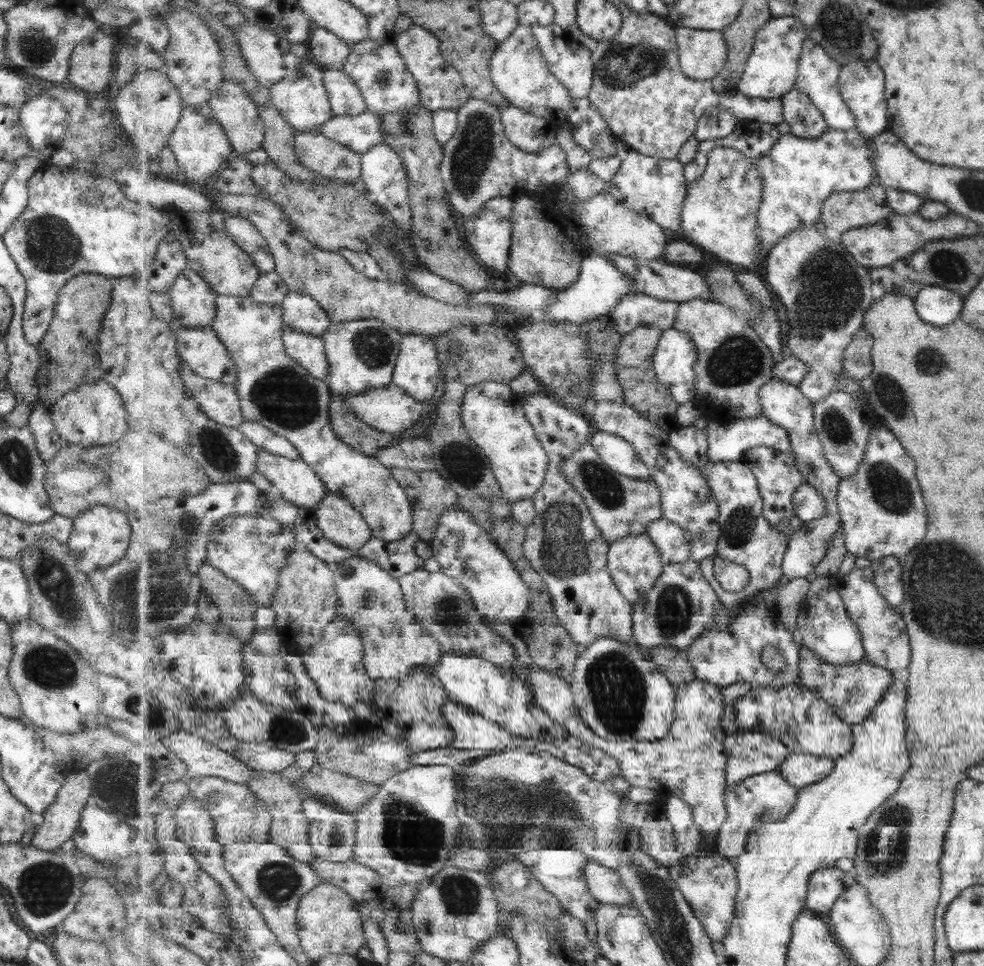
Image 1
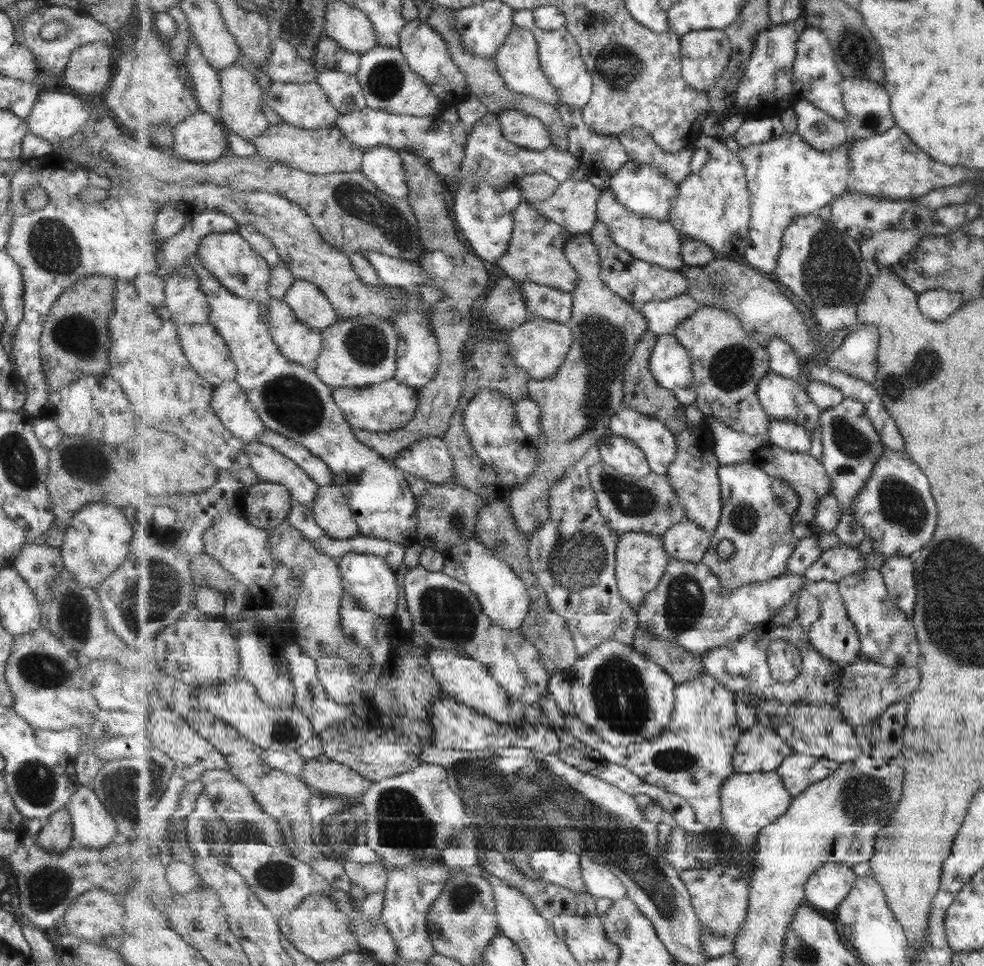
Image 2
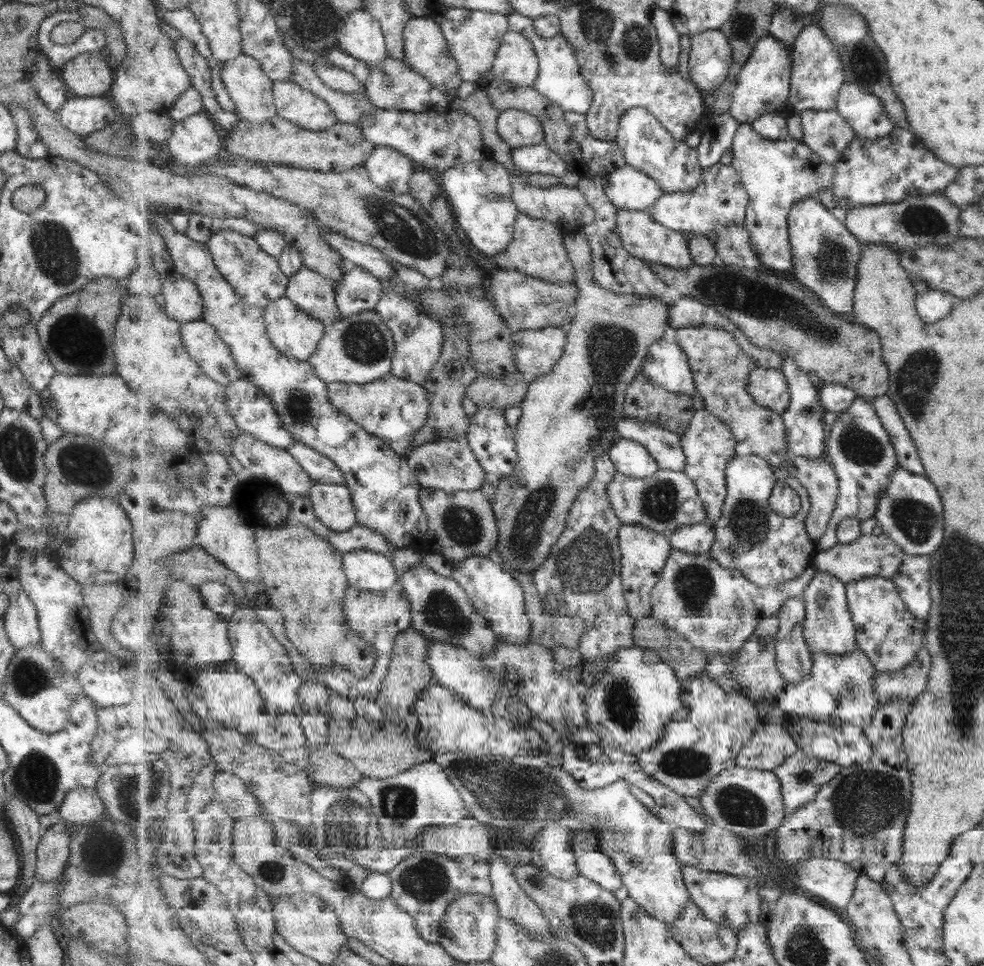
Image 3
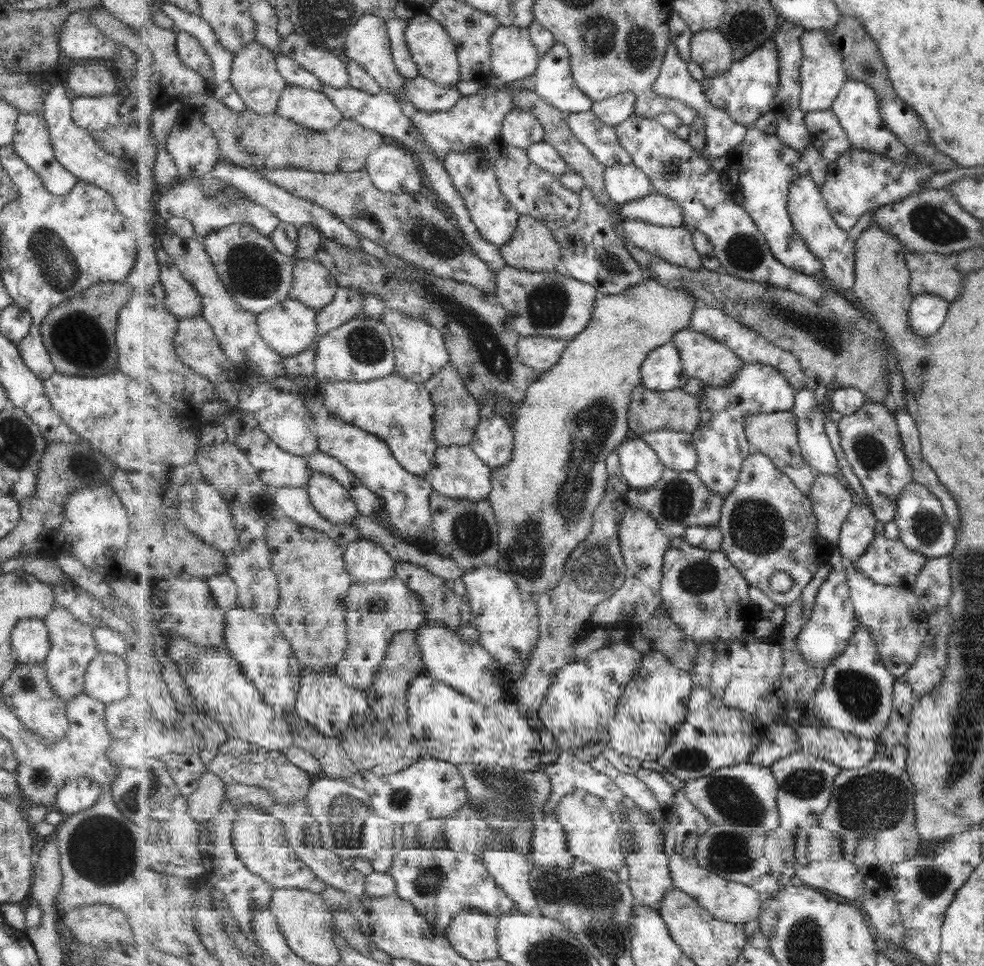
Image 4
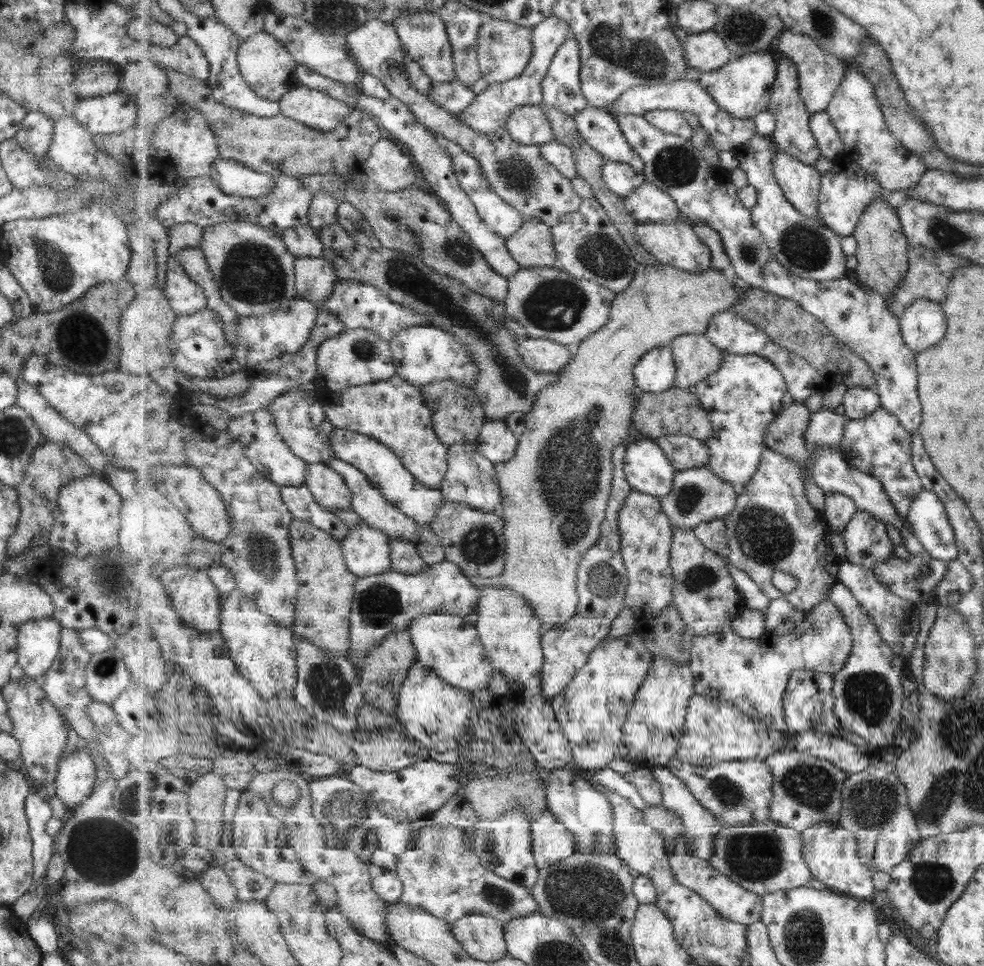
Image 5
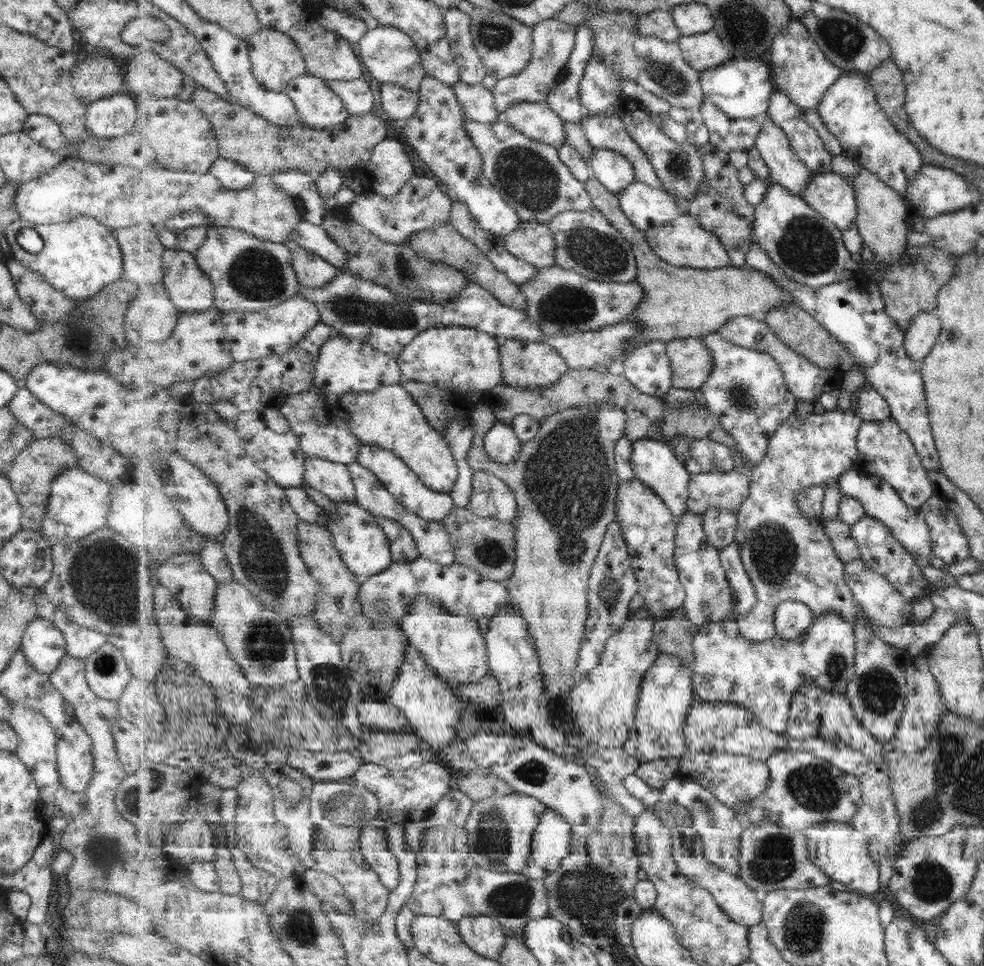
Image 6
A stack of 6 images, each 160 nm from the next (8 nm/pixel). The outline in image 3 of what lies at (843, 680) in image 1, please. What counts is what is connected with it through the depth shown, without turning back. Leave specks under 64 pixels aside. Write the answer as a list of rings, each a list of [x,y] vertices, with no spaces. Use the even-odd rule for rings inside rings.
[[[923,646],[915,662],[901,671],[895,673],[877,671],[874,686],[876,686],[876,696],[878,696],[880,706],[891,701],[894,697],[911,702],[919,699],[926,689],[930,666],[929,649]]]

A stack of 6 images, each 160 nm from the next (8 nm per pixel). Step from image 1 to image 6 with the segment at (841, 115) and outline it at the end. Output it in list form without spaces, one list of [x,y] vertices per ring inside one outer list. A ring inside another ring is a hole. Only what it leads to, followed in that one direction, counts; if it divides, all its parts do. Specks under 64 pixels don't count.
[[[793,18],[789,26],[776,36],[770,50],[768,63],[772,68],[775,87],[784,90],[803,110],[817,109],[824,94],[840,80],[844,72],[828,59],[809,29],[797,18]]]

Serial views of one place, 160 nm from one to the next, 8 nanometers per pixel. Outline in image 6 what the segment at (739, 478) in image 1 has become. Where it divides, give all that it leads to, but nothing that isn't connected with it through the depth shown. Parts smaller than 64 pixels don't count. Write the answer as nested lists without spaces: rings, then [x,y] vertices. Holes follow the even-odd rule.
[[[836,409],[825,411],[823,414],[811,414],[805,418],[795,415],[789,417],[778,429],[769,443],[768,454],[754,467],[750,479],[750,491],[748,499],[738,508],[736,517],[738,518],[738,533],[736,540],[741,545],[741,554],[744,567],[747,569],[759,602],[754,609],[745,616],[739,617],[737,624],[740,626],[740,633],[748,637],[749,640],[763,642],[777,637],[775,615],[776,608],[785,601],[797,601],[807,604],[815,616],[828,612],[836,612],[844,616],[853,626],[854,622],[861,619],[865,621],[873,630],[877,637],[889,641],[897,648],[907,651],[910,655],[925,653],[930,644],[936,643],[946,628],[953,626],[957,622],[965,622],[966,618],[962,612],[951,610],[934,609],[927,624],[917,624],[915,622],[904,624],[899,628],[887,628],[872,624],[858,603],[852,588],[845,580],[846,563],[840,559],[832,540],[825,532],[825,527],[819,521],[811,522],[800,509],[798,498],[800,494],[809,488],[814,488],[823,483],[837,480],[838,476],[845,474],[856,466],[856,458],[859,454],[857,448],[858,434],[864,420],[851,410],[842,411]]]

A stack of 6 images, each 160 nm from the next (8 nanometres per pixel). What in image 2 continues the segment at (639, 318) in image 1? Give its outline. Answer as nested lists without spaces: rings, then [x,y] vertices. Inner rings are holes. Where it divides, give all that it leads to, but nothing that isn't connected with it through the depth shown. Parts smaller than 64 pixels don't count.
[[[689,293],[667,301],[648,301],[641,313],[655,336],[674,335],[681,321],[693,316],[703,305]]]

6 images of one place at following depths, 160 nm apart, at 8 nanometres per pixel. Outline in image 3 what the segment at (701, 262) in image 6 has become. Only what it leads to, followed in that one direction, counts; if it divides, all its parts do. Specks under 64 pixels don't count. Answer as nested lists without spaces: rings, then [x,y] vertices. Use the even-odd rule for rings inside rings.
[[[620,208],[617,215],[618,232],[624,247],[633,256],[646,261],[666,265],[675,269],[685,269],[695,266],[692,253],[689,248],[689,235],[667,228],[656,221],[651,215],[641,211]]]

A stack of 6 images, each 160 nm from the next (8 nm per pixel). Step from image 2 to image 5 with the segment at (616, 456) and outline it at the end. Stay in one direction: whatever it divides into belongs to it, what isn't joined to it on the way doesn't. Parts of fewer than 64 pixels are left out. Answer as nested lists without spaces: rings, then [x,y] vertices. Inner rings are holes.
[[[655,440],[628,444],[624,471],[634,490],[664,497],[672,493],[677,470]]]

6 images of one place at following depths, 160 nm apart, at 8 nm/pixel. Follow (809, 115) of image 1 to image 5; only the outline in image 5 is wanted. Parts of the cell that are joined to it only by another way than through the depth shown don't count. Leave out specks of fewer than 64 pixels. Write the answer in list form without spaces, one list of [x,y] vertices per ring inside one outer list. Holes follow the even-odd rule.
[[[826,111],[812,113],[810,127],[818,140],[823,157],[835,161],[845,155],[846,146],[841,140],[837,127],[833,124],[829,113]]]

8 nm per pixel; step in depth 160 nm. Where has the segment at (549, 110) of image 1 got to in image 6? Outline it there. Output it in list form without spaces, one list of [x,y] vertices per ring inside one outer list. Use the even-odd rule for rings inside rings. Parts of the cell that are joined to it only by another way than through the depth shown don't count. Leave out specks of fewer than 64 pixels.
[[[473,7],[471,15],[474,45],[487,67],[489,76],[499,81],[508,76],[518,75],[528,66],[534,49],[533,26],[523,24],[504,12],[485,8]]]

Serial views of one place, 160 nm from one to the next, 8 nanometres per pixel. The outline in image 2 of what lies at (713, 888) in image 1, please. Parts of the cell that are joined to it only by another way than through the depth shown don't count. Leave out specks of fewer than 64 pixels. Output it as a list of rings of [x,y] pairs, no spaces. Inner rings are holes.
[[[724,859],[707,868],[681,870],[680,877],[689,890],[692,905],[704,926],[717,936],[734,939],[747,920],[751,888],[747,885],[747,880],[743,880],[741,870],[734,864],[733,859]]]

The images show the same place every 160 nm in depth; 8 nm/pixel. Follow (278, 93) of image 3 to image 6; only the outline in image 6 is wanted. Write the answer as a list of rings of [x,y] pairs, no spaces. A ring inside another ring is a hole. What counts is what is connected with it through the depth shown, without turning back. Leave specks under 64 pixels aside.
[[[305,74],[289,83],[287,94],[293,99],[300,120],[317,129],[343,124],[350,116],[341,97],[325,80]]]

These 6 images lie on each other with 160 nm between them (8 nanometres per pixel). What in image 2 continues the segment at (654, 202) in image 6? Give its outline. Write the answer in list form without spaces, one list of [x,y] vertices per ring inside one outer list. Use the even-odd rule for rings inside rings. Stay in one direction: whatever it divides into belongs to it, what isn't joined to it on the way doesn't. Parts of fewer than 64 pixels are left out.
[[[703,134],[696,140],[696,146],[707,148],[710,159],[697,174],[691,173],[679,184],[680,192],[667,222],[686,238],[708,244],[720,258],[744,260],[752,221],[752,192],[748,187],[744,160],[716,137]]]

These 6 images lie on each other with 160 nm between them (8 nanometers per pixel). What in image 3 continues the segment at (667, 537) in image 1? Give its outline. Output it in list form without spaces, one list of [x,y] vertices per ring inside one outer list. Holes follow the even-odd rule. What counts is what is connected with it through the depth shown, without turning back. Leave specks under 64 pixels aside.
[[[710,523],[688,524],[669,535],[673,549],[689,554],[705,554],[716,543],[716,532]]]

